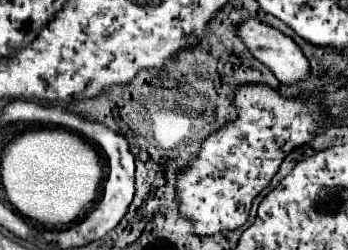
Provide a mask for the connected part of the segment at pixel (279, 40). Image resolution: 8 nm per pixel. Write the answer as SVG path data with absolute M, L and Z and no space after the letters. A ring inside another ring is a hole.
M244 19L242 23L236 25L236 35L246 43L248 51L262 63L266 65L282 83L290 85L290 83L296 83L296 81L302 81L308 77L310 73L310 65L308 65L308 59L302 55L300 47L288 37L284 35L282 31L274 29L272 25L260 21L260 19Z

